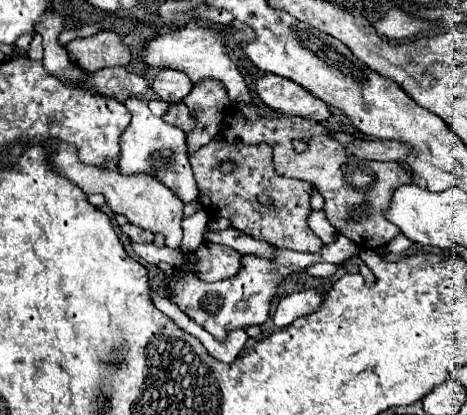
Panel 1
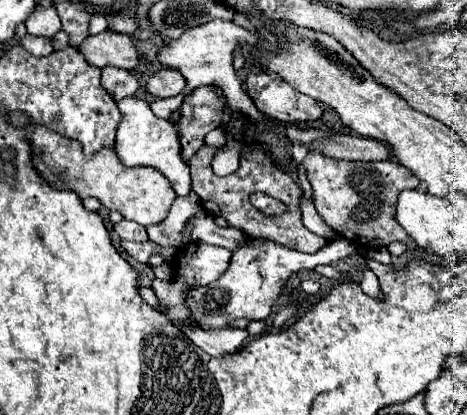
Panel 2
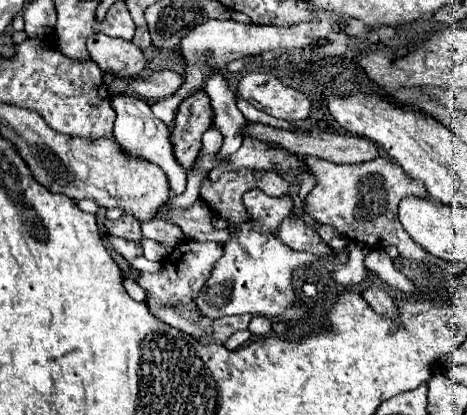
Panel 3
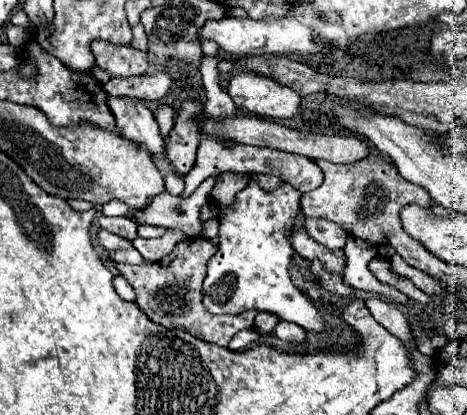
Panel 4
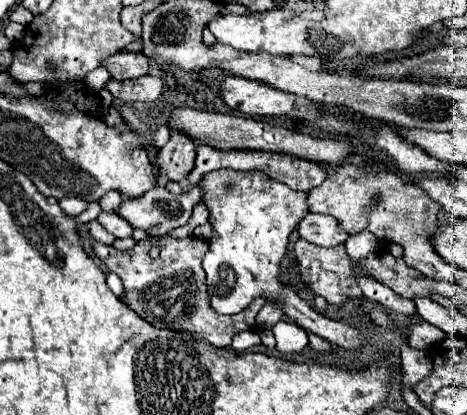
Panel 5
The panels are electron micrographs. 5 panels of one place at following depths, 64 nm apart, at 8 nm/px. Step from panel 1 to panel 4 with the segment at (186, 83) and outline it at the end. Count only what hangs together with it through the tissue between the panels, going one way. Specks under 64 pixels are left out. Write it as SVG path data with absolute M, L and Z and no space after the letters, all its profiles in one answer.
M158 72L154 76L110 78L110 82L106 82L102 88L108 96L156 102L168 94L170 86L172 86L172 76L166 72Z

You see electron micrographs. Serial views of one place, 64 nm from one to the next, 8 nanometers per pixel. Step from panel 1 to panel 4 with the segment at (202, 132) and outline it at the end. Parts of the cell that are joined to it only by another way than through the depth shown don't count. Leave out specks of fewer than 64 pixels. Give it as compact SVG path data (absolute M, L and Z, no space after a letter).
M184 102L166 142L164 156L170 160L176 174L180 176L188 174L196 162L200 134L196 132L196 120L192 120L192 116L200 116L200 112L202 112L200 104Z

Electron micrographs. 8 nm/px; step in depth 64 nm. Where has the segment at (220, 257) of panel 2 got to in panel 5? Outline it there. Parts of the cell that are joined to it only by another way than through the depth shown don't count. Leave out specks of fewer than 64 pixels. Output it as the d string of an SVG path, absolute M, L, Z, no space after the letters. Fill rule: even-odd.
M148 236L138 240L128 250L118 250L116 254L104 258L104 264L110 272L116 272L124 284L124 294L120 300L134 310L140 318L150 322L156 328L168 328L178 332L188 332L192 336L208 340L212 346L226 348L232 342L232 336L244 330L258 330L256 314L260 312L266 299L254 298L245 310L234 315L216 314L210 306L210 296L204 294L204 270L202 258L208 252L208 242L200 238L170 238L170 236ZM152 246L160 248L160 256L150 258Z

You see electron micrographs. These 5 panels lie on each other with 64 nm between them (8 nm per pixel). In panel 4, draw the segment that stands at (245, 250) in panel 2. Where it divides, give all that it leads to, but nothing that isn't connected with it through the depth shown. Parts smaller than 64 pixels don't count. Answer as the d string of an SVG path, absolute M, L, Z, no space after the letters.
M250 180L248 186L234 198L230 206L218 206L218 250L216 254L208 260L208 272L212 272L212 286L204 292L204 306L212 314L240 314L250 308L266 310L276 316L280 316L286 322L294 322L302 326L308 332L332 332L332 326L318 314L314 304L300 294L296 286L290 286L290 276L288 276L288 266L292 262L292 246L288 242L288 228L294 226L296 216L300 212L300 198L302 194L292 188L290 184L280 184L278 188L266 192L258 186L258 182Z

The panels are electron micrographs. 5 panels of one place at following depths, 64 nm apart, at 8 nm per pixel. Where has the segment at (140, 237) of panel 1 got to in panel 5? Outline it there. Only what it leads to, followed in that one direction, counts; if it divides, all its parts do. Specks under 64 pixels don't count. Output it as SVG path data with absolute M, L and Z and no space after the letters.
M102 212L102 214L98 216L98 222L100 222L110 234L114 234L116 238L130 238L130 236L132 236L132 226L130 226L124 218L120 218L120 216L116 216L116 214Z

